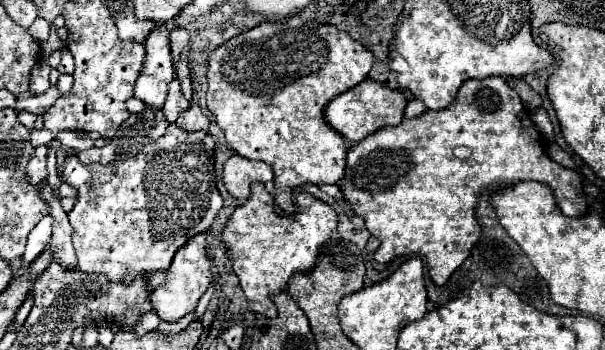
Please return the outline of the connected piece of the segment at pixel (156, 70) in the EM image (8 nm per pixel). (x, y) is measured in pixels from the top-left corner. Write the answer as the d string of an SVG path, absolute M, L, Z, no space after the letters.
M158 26L146 40L146 62L142 76L136 80L136 98L146 102L148 108L154 112L162 110L166 96L168 96L168 84L174 78L172 68L172 56L168 46L168 28Z

